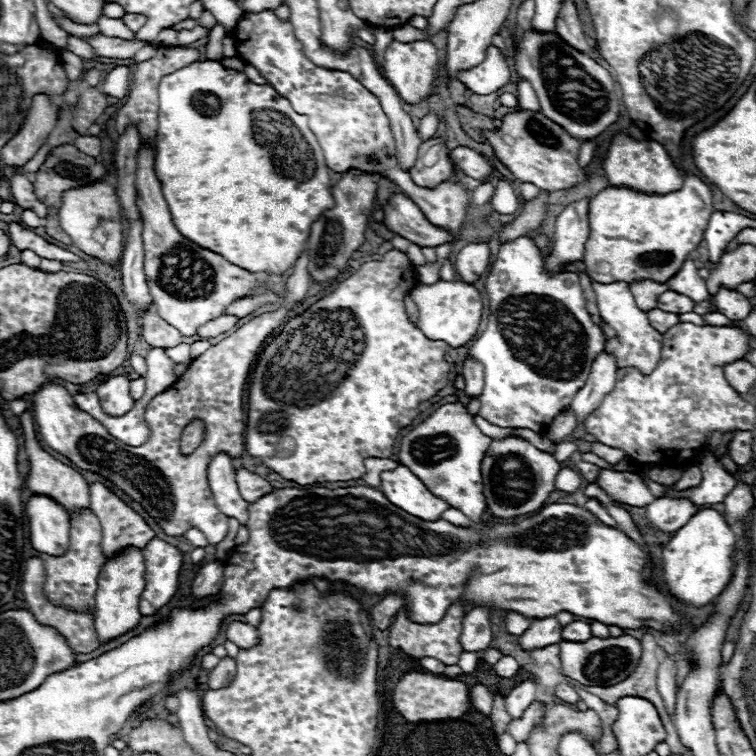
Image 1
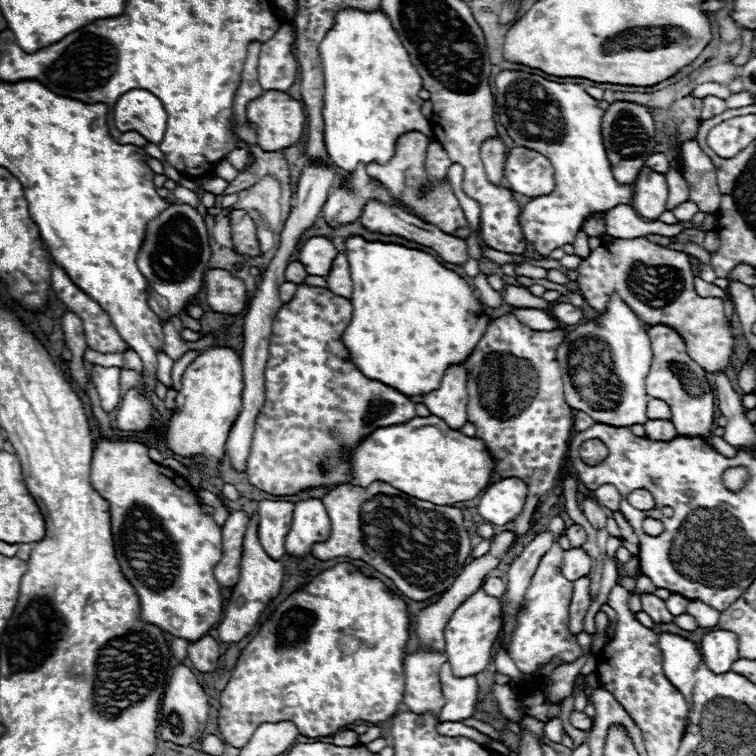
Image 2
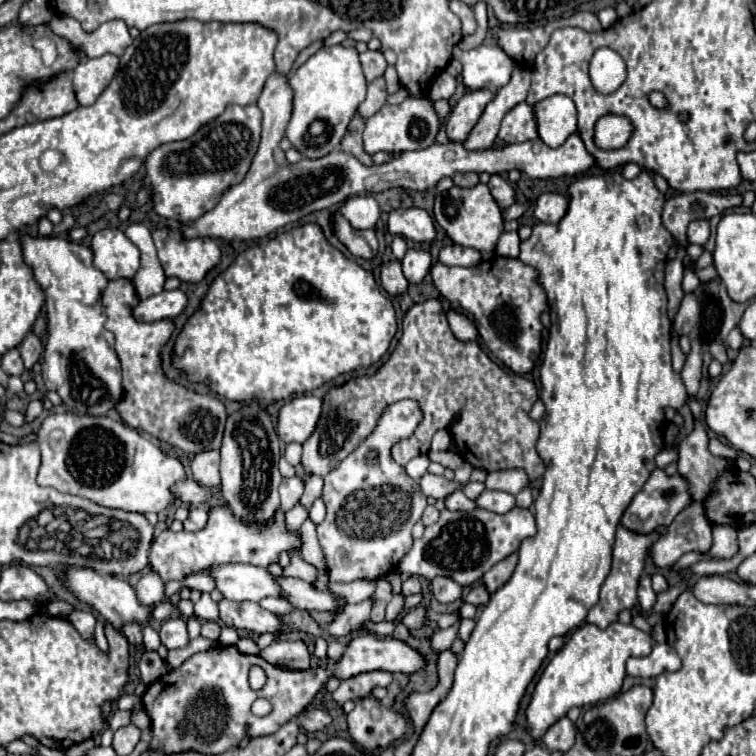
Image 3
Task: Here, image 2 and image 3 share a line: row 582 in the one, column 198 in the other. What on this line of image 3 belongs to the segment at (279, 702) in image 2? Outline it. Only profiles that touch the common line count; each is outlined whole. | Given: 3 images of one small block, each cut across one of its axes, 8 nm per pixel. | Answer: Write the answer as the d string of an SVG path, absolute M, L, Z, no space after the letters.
M304 224L300 228L292 228L290 232L276 234L274 238L270 238L264 244L250 246L220 276L214 278L214 282L210 284L200 308L188 318L188 322L184 324L184 328L180 330L180 334L176 338L176 344L174 344L174 350L172 350L172 364L178 370L184 370L186 378L190 382L202 382L226 400L236 400L236 402L256 400L258 404L268 406L276 400L288 400L296 394L310 392L310 390L322 386L324 382L336 378L338 374L352 372L352 370L358 370L358 368L364 368L364 366L370 366L370 364L378 362L382 358L382 354L386 354L394 332L396 332L396 314L394 314L392 302L380 292L372 272L360 268L354 260L348 260L338 248L328 244L324 240L322 230L316 224Z

